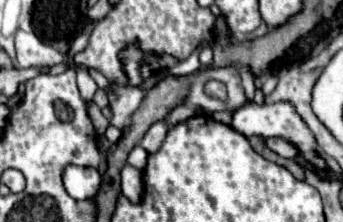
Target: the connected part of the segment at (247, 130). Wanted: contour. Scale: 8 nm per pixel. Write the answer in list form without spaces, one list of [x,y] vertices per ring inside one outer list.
[[[248,103],[244,107],[240,107],[236,113],[234,113],[234,119],[232,119],[232,127],[236,131],[240,131],[242,135],[246,137],[252,137],[252,135],[258,135],[258,137],[284,137],[286,141],[294,143],[300,151],[302,151],[302,157],[306,161],[310,161],[312,165],[316,165],[318,169],[326,169],[326,163],[320,159],[320,155],[316,153],[314,145],[316,145],[316,139],[312,137],[310,129],[306,127],[306,123],[302,121],[302,117],[294,111],[294,107],[290,103],[274,103],[274,105],[256,105],[256,103]]]

